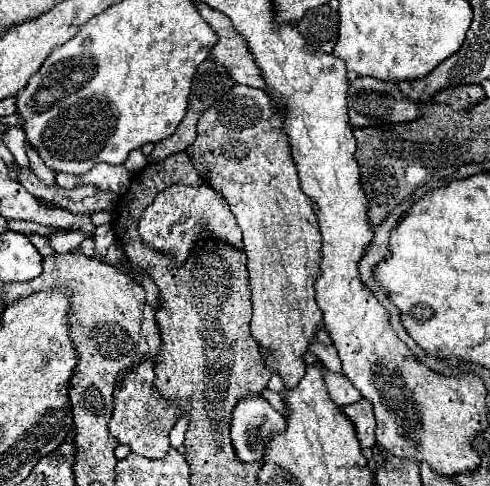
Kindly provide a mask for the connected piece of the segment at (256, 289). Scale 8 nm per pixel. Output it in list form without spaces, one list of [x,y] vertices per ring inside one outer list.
[[[235,84],[219,102],[205,110],[197,122],[197,138],[187,148],[193,166],[201,172],[205,184],[225,196],[231,212],[243,230],[245,254],[249,258],[251,282],[251,336],[255,338],[265,366],[277,372],[287,390],[293,390],[305,376],[305,354],[311,340],[323,324],[323,314],[315,302],[315,280],[319,278],[321,262],[321,234],[313,204],[299,186],[299,176],[291,158],[287,136],[283,132],[283,116],[275,110],[265,90]]]

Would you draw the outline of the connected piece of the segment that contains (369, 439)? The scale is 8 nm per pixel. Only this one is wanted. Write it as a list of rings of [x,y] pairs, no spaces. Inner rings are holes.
[[[361,398],[359,402],[355,404],[349,404],[349,406],[343,406],[341,412],[351,420],[351,424],[355,426],[355,432],[357,432],[357,438],[361,442],[361,448],[371,448],[377,440],[375,440],[375,428],[377,428],[377,422],[375,422],[375,416],[373,416],[373,410],[371,410],[371,404]]]

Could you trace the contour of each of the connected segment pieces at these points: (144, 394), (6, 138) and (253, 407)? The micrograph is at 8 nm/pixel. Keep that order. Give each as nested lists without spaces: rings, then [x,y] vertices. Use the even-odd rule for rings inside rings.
[[[141,362],[129,374],[119,378],[119,386],[115,390],[115,410],[109,422],[109,432],[117,438],[119,444],[129,444],[131,452],[145,458],[165,458],[169,450],[169,432],[177,422],[181,410],[179,406],[167,404],[153,390],[155,370],[153,362]]]
[[[5,126],[5,132],[1,134],[1,140],[7,144],[7,148],[15,156],[15,160],[23,168],[29,168],[29,160],[27,160],[27,152],[25,152],[25,136],[23,136],[23,130],[17,128],[17,126]]]
[[[261,394],[241,398],[233,410],[231,422],[231,440],[237,458],[243,458],[243,462],[263,460],[271,438],[285,428],[285,418]]]

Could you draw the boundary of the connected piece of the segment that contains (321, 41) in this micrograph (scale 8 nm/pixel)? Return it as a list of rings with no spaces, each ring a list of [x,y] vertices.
[[[329,4],[309,10],[297,24],[299,34],[305,38],[305,42],[325,54],[333,52],[333,46],[337,42],[337,12],[329,8]]]

